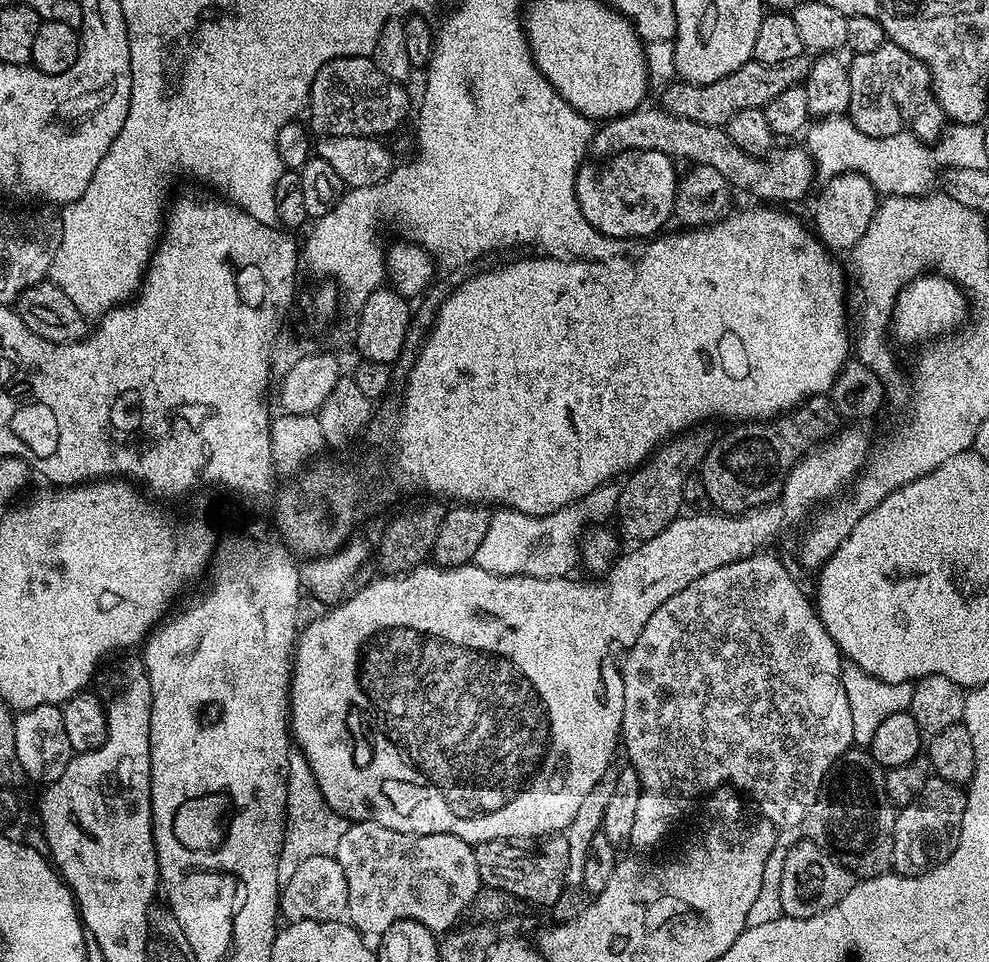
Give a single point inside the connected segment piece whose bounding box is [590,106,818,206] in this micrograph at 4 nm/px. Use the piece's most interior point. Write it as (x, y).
(786, 174)

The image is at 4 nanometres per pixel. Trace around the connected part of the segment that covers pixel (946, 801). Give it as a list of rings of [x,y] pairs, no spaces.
[[[929,778],[915,802],[903,805],[897,811],[892,868],[901,876],[921,876],[946,862],[958,846],[967,801],[963,787],[939,778]]]

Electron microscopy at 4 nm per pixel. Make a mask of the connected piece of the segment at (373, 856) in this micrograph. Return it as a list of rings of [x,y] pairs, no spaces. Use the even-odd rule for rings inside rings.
[[[370,819],[358,820],[349,823],[348,829],[343,834],[338,845],[335,857],[338,866],[342,866],[342,874],[346,874],[346,890],[348,891],[347,923],[351,924],[357,932],[367,934],[369,937],[372,935],[373,938],[381,937],[394,922],[398,922],[400,919],[413,919],[414,922],[420,922],[435,934],[447,933],[457,923],[455,920],[463,914],[464,910],[466,912],[471,907],[472,901],[476,899],[476,895],[482,890],[480,875],[478,874],[478,862],[474,862],[474,847],[454,834],[406,834],[393,828],[378,826],[378,822]]]

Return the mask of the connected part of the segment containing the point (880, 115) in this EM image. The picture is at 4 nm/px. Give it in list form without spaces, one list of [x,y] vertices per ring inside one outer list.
[[[886,42],[878,50],[858,52],[848,64],[850,74],[850,106],[847,115],[867,136],[893,136],[899,132],[911,132],[921,142],[939,140],[946,128],[946,115],[936,92],[932,88],[932,74],[927,65],[914,54],[902,50],[902,46]]]

